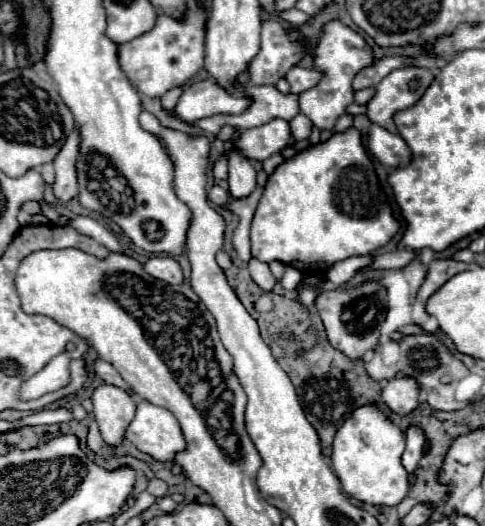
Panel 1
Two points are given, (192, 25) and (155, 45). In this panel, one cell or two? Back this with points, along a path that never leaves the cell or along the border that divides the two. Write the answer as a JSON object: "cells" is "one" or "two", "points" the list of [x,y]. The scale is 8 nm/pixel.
{"cells":"one","points":[[170,31]]}

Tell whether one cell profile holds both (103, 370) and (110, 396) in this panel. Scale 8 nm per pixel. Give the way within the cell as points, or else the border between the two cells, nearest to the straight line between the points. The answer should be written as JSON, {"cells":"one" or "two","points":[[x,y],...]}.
{"cells":"two","points":[[102,383],[119,387],[121,388],[121,390],[127,392],[127,394],[134,395]]}

